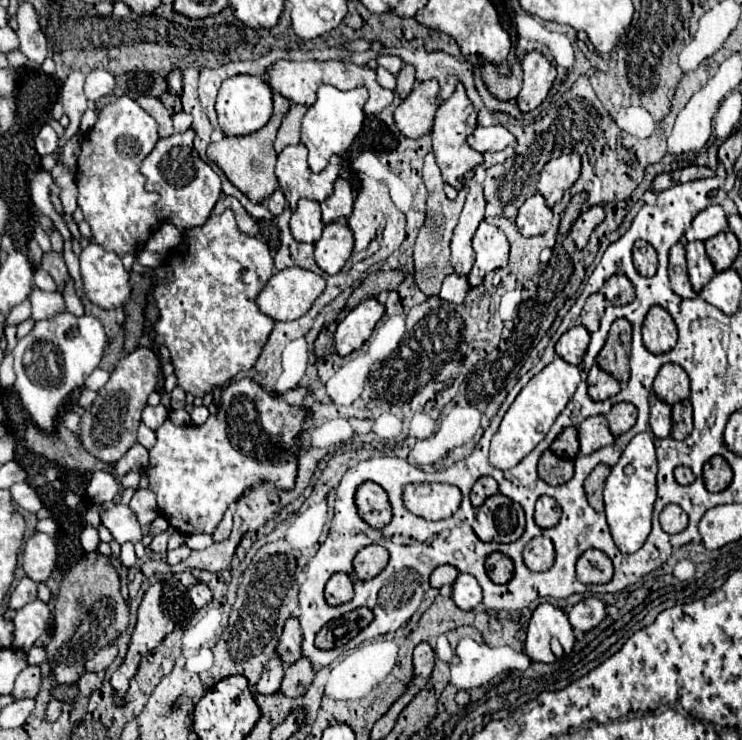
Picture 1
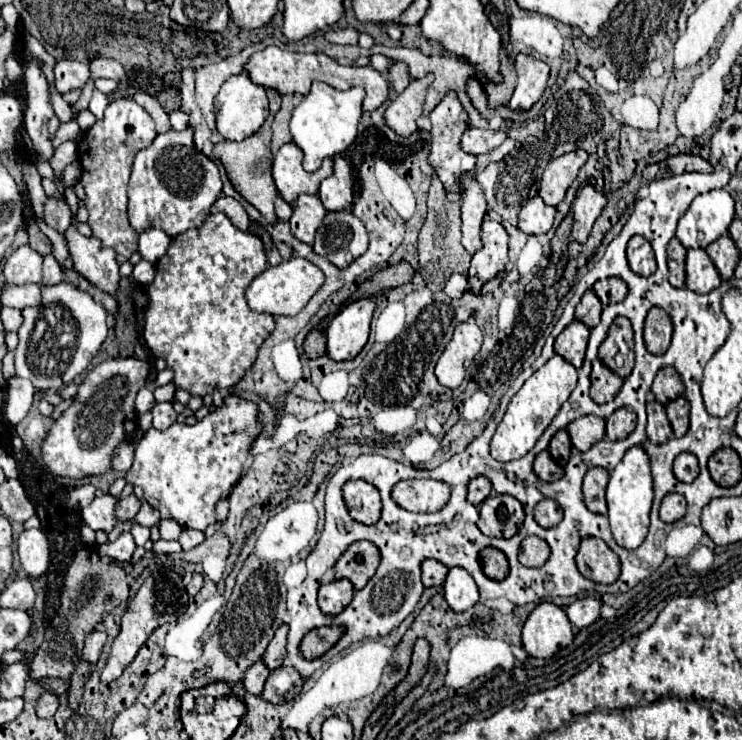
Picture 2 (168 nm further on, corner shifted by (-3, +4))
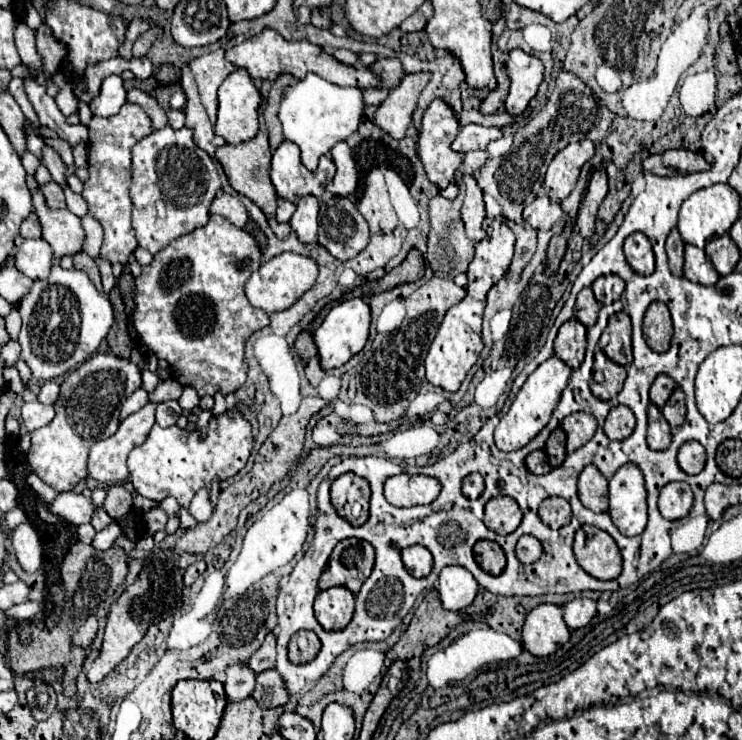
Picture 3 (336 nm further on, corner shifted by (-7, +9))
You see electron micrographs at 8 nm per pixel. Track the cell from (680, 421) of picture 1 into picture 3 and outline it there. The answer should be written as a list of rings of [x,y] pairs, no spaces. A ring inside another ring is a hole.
[[[674,389],[672,397],[666,401],[666,405],[660,409],[664,419],[670,423],[672,429],[680,427],[684,423],[684,417],[686,417],[686,403],[684,403],[684,393],[682,389]]]

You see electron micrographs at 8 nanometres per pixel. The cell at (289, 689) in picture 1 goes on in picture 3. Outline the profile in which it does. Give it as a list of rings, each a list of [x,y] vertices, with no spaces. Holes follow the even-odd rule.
[[[268,669],[256,677],[256,689],[252,691],[252,697],[260,707],[266,709],[284,707],[290,699],[286,685],[282,677],[276,673],[276,669]]]

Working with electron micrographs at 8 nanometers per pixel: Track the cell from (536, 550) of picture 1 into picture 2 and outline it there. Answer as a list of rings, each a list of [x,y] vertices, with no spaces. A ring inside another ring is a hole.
[[[526,536],[526,538],[522,540],[520,562],[522,562],[524,566],[528,566],[528,568],[542,566],[548,558],[550,558],[548,542],[544,542],[542,538],[536,538],[536,536]]]

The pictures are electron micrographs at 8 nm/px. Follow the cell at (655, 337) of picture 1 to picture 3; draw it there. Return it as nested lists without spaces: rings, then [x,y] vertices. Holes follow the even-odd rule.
[[[654,301],[646,315],[644,315],[644,341],[648,343],[648,347],[656,353],[664,353],[670,349],[670,341],[672,341],[672,319],[670,319],[670,311],[664,303]]]

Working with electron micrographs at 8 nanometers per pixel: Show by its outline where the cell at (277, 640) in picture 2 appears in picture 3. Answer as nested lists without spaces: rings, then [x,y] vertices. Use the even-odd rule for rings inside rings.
[[[270,633],[264,639],[262,647],[244,665],[248,665],[254,673],[262,673],[266,669],[272,669],[274,663],[276,663],[276,637]]]

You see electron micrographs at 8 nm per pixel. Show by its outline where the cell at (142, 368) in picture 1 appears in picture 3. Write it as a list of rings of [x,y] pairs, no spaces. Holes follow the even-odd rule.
[[[96,353],[84,361],[84,365],[70,371],[60,383],[54,419],[46,427],[32,431],[32,447],[28,451],[28,465],[32,471],[56,491],[72,491],[88,473],[86,461],[90,447],[118,429],[120,407],[140,383],[138,365],[112,353]]]

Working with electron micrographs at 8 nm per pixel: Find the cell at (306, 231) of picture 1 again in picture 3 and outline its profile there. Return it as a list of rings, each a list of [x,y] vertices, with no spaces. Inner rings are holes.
[[[306,195],[296,205],[296,211],[290,219],[292,231],[298,235],[302,243],[316,243],[316,229],[318,229],[318,199]]]

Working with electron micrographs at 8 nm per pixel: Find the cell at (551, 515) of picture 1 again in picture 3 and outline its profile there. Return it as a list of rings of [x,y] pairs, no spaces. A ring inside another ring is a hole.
[[[548,497],[540,503],[540,511],[538,511],[540,519],[552,527],[552,529],[560,529],[564,525],[568,525],[570,517],[572,517],[572,511],[570,511],[570,505],[566,499],[562,497]]]

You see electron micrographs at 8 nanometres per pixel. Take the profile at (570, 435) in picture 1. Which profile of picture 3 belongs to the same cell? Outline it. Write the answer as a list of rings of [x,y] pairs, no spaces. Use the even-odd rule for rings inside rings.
[[[560,427],[550,433],[544,451],[546,451],[550,467],[560,467],[562,465],[562,461],[566,457],[566,433]]]

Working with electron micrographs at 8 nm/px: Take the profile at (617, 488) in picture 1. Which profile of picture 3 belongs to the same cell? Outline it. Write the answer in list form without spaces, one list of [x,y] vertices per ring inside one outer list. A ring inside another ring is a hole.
[[[622,465],[610,479],[608,513],[620,533],[634,537],[644,531],[648,523],[646,487],[644,477],[636,465]]]

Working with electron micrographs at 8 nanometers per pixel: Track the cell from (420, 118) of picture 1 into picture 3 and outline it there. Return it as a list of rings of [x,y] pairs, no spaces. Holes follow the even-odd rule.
[[[430,73],[406,75],[376,109],[372,123],[386,131],[390,137],[402,139],[406,135],[406,129],[412,125],[412,111],[428,79]]]

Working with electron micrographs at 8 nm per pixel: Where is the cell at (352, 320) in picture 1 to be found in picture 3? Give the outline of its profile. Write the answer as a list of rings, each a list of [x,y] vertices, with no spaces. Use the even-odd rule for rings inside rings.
[[[354,297],[332,307],[322,325],[314,331],[314,345],[318,349],[320,367],[322,369],[342,367],[350,357],[360,353],[368,339],[368,327],[370,327],[370,307],[362,299]]]

